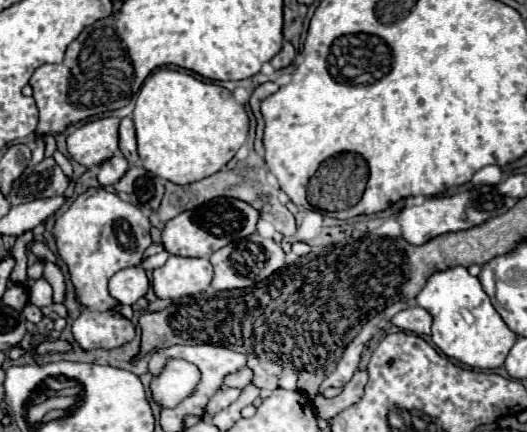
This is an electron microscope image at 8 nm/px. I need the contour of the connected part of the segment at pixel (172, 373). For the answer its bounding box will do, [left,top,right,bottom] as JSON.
[150,360,200,408]

